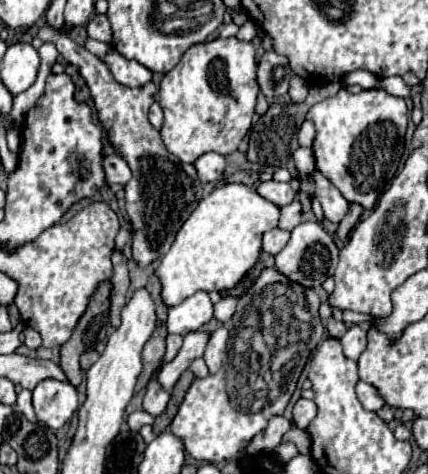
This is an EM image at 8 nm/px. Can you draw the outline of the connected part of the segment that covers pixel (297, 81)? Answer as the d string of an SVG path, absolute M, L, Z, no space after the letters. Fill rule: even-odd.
M293 75L291 77L291 87L289 87L289 97L293 103L303 103L305 97L307 97L307 91L309 91L309 85L303 77L299 75Z

